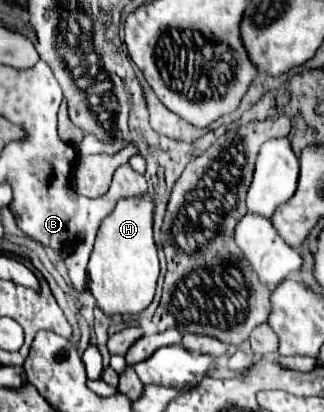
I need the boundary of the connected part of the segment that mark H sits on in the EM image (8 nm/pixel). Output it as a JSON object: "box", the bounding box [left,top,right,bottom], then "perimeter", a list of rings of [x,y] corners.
{"box":[87,195,159,315],"perimeter":[[[135,195],[119,199],[113,211],[97,229],[93,253],[87,265],[87,285],[97,305],[107,315],[121,315],[125,311],[143,311],[155,295],[159,277],[159,257],[153,239],[153,211],[151,195]]]}

